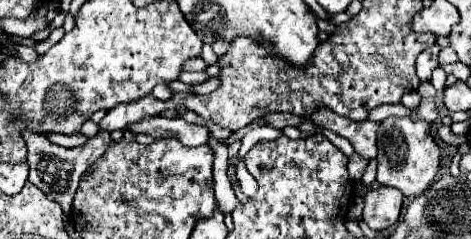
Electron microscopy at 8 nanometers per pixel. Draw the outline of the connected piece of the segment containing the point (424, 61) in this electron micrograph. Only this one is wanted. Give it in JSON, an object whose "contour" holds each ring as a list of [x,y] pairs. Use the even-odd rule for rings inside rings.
{"contour":[[[439,45],[427,47],[419,57],[417,57],[417,75],[421,81],[429,81],[431,71],[437,67],[437,53],[439,53]]]}

